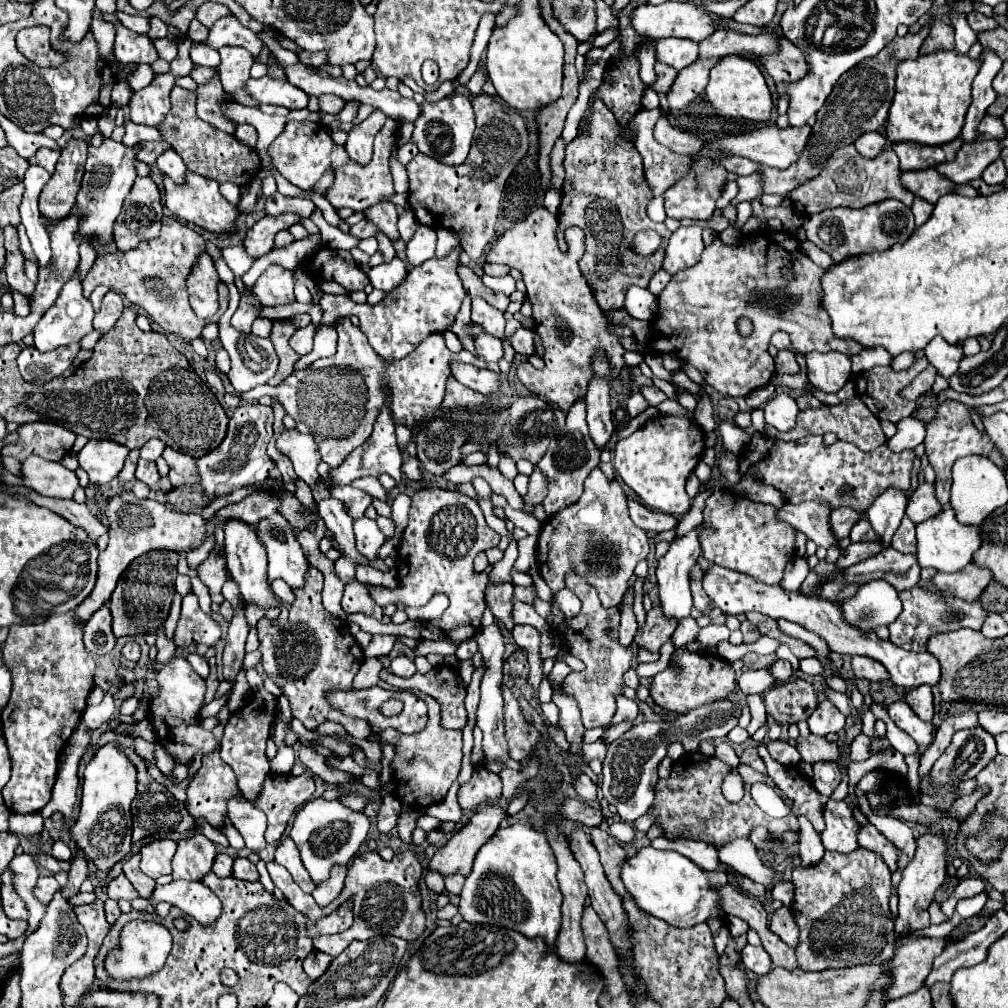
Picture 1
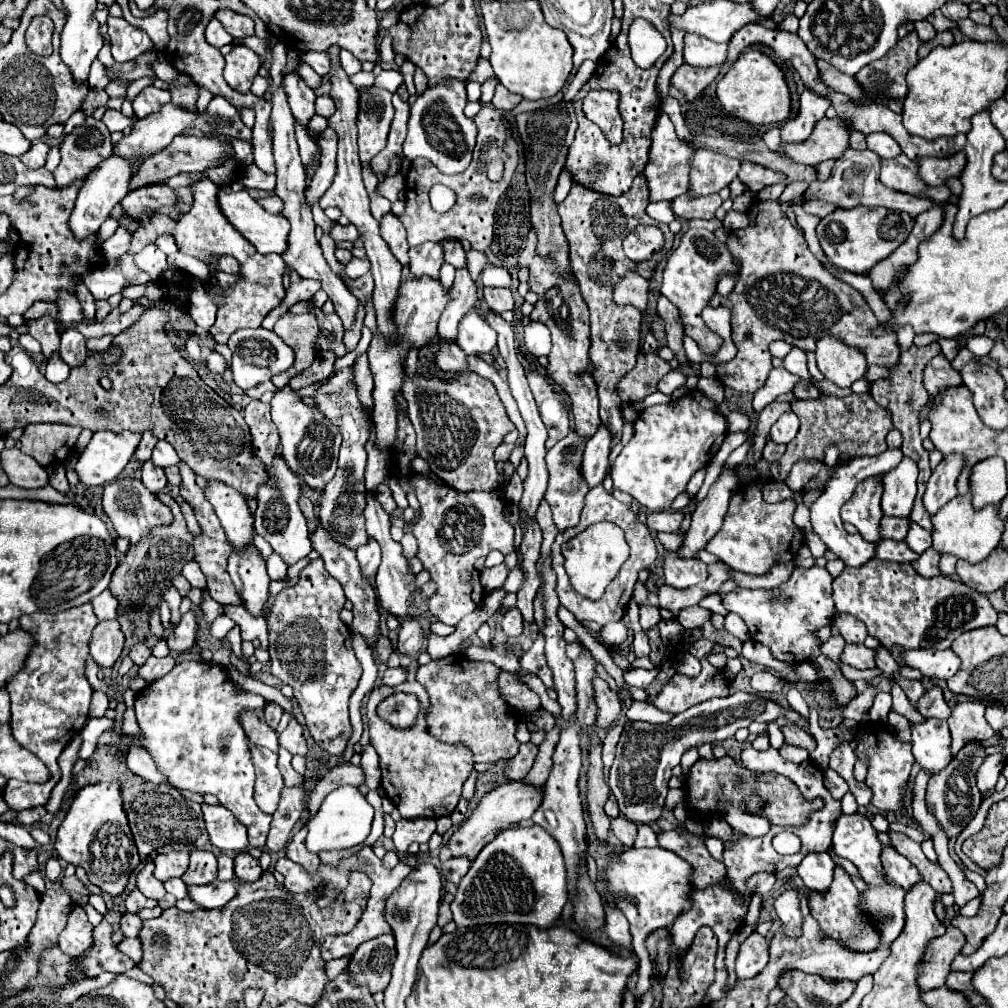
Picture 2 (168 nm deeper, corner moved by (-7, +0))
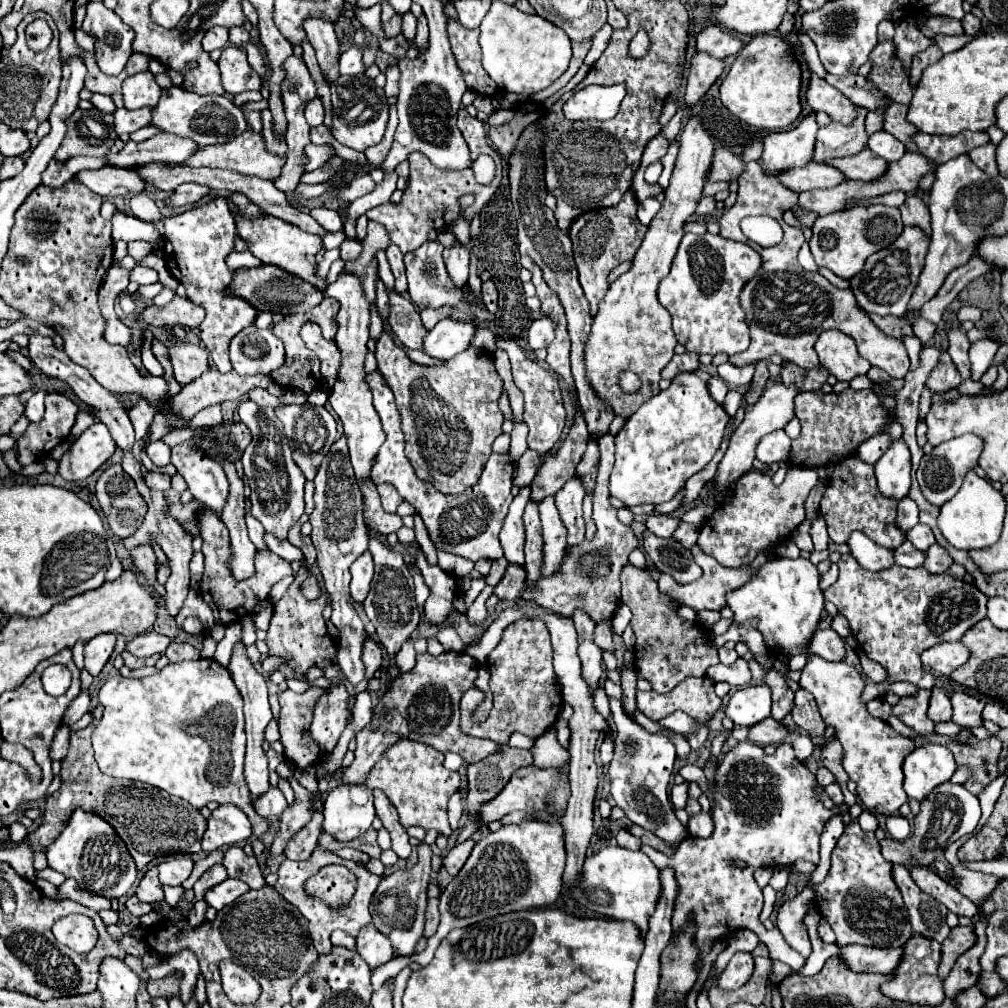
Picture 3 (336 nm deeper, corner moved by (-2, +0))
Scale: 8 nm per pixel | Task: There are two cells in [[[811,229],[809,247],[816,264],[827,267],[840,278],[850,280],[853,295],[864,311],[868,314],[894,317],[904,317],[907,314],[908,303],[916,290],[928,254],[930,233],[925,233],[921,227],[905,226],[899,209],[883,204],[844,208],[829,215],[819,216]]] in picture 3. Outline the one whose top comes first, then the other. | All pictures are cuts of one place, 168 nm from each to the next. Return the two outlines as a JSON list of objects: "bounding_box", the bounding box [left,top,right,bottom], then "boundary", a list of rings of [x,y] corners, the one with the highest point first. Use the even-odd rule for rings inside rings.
[{"bounding_box":[809,204,904,280],"boundary":[[[870,204],[870,206],[844,208],[816,219],[811,228],[809,247],[816,264],[827,267],[840,278],[850,280],[862,271],[870,255],[894,243],[896,238],[900,237],[904,226],[899,209],[893,206]]]},{"bounding_box":[850,226,930,317],"boundary":[[[904,226],[894,243],[870,255],[862,271],[850,279],[850,288],[858,305],[868,314],[904,317],[924,267],[930,239],[930,233],[925,233],[921,227]]]}]

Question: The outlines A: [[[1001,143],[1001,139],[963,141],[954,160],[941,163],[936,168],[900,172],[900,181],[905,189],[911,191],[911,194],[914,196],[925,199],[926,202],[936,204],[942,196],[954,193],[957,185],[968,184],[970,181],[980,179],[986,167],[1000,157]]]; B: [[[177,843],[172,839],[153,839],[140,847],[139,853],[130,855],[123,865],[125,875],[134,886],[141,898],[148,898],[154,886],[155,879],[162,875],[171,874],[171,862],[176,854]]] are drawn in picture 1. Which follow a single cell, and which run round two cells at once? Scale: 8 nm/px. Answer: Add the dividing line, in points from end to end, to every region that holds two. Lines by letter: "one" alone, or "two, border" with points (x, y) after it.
A: two, border (936, 168), (939, 173), (944, 174), (957, 184)
B: two, border (139, 853), (138, 866), (154, 879)

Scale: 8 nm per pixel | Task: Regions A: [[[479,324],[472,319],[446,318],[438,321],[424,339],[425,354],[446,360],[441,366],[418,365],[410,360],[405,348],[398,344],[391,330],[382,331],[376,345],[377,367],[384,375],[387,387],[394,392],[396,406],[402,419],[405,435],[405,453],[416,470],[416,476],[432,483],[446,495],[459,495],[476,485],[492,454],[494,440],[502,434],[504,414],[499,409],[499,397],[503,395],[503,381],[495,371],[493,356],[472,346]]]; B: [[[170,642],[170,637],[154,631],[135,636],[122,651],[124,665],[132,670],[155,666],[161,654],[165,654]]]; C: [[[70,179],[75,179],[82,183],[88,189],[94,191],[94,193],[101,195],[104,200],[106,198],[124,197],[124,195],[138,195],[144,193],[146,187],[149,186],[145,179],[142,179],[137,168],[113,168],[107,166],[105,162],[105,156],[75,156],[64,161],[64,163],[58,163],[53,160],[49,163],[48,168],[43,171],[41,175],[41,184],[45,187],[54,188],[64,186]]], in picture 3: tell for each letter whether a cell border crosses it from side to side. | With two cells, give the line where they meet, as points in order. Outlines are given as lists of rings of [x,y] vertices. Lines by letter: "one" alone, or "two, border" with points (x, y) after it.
A: two, border (471, 346), (458, 353), (446, 360)
B: two, border (125, 650), (127, 649), (137, 656), (160, 654)
C: two, border (106, 166), (80, 170), (73, 178)

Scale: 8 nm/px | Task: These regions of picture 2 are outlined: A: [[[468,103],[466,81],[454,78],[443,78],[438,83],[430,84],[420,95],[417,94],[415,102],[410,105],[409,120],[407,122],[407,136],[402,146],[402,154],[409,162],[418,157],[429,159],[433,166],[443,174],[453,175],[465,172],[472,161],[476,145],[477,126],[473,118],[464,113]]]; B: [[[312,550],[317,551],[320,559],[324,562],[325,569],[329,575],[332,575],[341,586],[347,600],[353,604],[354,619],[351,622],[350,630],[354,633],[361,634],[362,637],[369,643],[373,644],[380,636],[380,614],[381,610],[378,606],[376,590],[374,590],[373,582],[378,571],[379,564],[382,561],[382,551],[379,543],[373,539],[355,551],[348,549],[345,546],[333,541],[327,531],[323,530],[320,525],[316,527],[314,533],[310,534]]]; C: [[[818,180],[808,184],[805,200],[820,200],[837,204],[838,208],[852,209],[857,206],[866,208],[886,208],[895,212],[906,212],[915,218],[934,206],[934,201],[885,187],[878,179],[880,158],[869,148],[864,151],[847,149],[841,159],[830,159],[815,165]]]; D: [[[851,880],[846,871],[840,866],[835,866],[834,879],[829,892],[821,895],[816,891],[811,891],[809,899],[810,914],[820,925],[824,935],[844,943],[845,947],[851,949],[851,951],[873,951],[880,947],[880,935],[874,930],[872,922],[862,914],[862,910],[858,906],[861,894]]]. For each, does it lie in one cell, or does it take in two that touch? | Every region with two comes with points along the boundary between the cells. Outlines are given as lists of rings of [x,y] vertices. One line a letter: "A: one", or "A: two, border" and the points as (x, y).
A: one
B: two, border (355, 551), (354, 554), (360, 572), (372, 583)
C: two, border (836, 159), (830, 175), (825, 180), (818, 180)
D: one

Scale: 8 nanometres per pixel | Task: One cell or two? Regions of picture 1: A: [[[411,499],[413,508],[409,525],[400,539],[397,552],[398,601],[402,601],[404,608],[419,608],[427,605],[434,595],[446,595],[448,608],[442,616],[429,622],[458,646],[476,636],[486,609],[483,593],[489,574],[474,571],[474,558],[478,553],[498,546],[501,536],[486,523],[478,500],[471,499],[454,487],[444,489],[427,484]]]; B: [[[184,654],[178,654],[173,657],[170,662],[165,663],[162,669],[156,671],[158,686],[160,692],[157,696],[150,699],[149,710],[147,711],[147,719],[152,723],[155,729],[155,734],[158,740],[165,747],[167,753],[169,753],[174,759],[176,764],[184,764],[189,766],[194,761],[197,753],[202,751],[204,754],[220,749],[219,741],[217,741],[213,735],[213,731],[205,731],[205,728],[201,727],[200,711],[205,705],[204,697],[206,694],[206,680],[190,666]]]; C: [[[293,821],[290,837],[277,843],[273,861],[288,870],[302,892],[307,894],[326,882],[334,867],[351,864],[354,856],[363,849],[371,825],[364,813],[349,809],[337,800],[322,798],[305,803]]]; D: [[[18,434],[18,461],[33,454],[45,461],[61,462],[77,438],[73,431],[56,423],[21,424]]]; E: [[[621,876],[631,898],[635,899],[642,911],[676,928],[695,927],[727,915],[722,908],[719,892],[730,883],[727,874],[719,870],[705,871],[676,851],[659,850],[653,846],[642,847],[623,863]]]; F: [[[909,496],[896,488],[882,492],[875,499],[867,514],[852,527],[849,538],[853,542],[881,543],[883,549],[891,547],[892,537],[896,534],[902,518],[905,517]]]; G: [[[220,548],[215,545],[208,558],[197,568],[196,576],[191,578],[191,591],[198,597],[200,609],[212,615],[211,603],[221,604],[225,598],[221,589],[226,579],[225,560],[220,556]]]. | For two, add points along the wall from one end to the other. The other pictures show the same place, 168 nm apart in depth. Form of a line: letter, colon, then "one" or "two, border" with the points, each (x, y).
A: one
B: one
C: two, border (290, 836), (299, 852), (305, 871), (316, 886)
D: one
E: one
F: two, border (867, 514), (866, 517), (878, 537), (877, 540)
G: two, border (197, 575), (207, 588), (212, 602)

